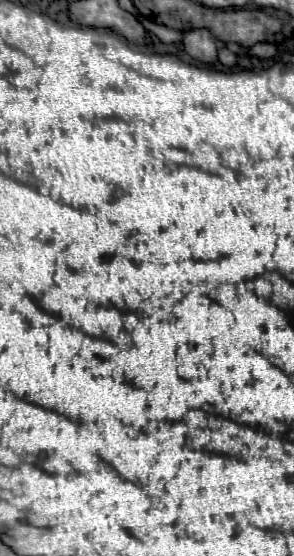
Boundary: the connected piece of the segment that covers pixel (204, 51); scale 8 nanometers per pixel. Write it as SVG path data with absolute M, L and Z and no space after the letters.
M194 28L184 32L184 50L200 62L214 62L216 60L216 44L212 34L206 28Z

